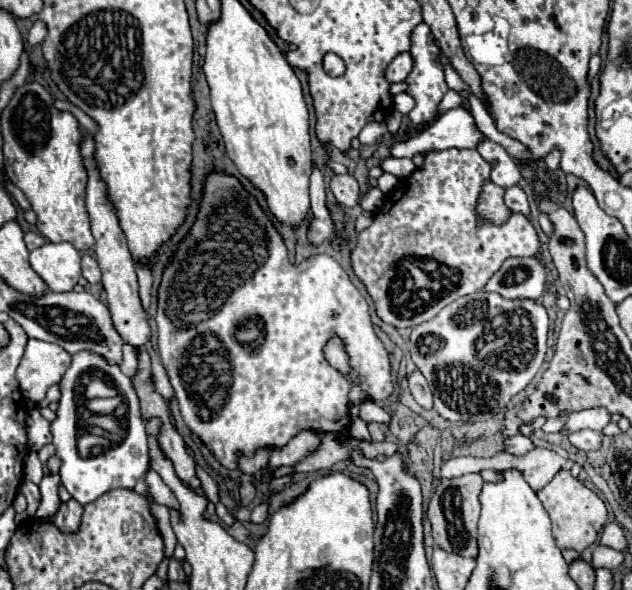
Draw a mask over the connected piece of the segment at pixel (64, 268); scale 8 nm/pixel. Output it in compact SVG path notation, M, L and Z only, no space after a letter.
M47 241L43 247L37 247L29 255L29 263L35 269L35 273L49 285L51 291L71 291L79 277L81 277L81 255L71 243L51 243Z

